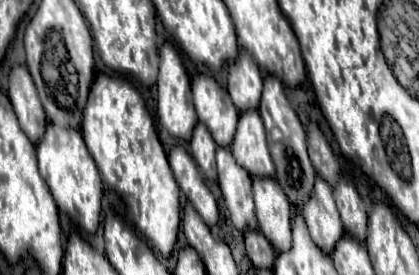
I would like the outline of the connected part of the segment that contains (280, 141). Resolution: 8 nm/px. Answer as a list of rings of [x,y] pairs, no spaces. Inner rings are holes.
[[[266,74],[264,78],[264,92],[262,92],[262,100],[258,106],[264,126],[266,126],[266,136],[268,136],[268,144],[270,144],[270,152],[276,164],[276,180],[280,182],[280,186],[284,188],[284,192],[288,194],[290,202],[294,206],[298,206],[300,202],[304,202],[314,188],[314,178],[316,178],[316,170],[310,164],[308,152],[306,152],[306,132],[298,120],[298,114],[294,112],[294,108],[290,106],[286,94],[284,94],[284,84],[276,78]]]

